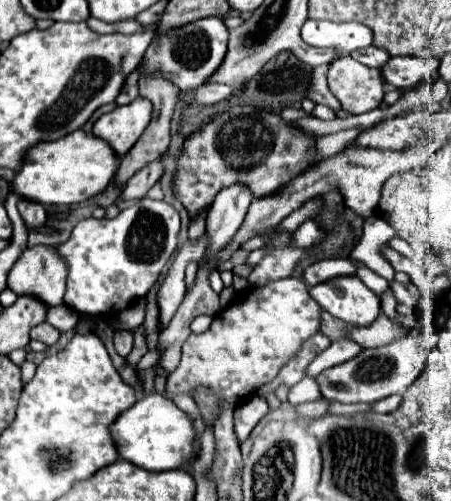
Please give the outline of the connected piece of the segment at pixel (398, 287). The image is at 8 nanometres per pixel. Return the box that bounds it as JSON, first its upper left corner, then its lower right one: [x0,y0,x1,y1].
[391,282,419,308]

